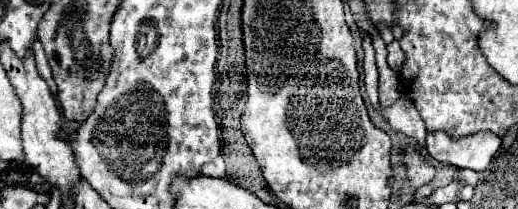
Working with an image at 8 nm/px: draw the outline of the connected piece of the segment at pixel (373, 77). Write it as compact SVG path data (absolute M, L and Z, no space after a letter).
M366 35L362 41L364 47L364 87L366 93L374 105L374 109L378 109L378 69L376 69L376 61L374 61L374 47L370 43L370 37Z

